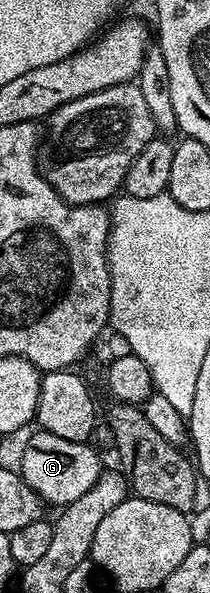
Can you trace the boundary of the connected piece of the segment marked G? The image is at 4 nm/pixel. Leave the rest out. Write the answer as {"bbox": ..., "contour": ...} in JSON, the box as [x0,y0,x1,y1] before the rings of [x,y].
{"bbox":[18,431,100,506],"contour":[[[36,431],[20,457],[18,472],[25,483],[49,506],[69,505],[74,503],[74,499],[86,495],[86,491],[90,491],[90,487],[94,487],[94,483],[100,478],[100,457],[90,446],[91,444],[82,441],[58,439],[58,435]]]}

